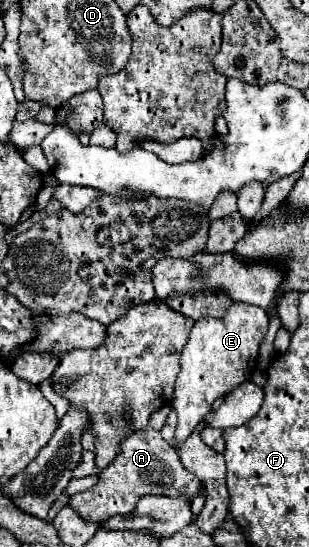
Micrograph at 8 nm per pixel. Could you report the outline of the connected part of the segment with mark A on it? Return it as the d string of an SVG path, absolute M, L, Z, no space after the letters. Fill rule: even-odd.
M169 404L155 410L149 418L149 424L143 430L123 440L121 454L115 458L115 462L111 462L105 470L101 470L99 482L95 484L95 488L89 488L87 492L79 492L71 496L69 504L85 520L103 522L115 514L131 514L133 508L137 506L137 500L143 494L167 494L167 496L183 494L187 498L195 498L199 494L201 484L197 476L187 472L187 468L183 468L177 452L161 436L161 428L167 422L169 414L171 414Z

